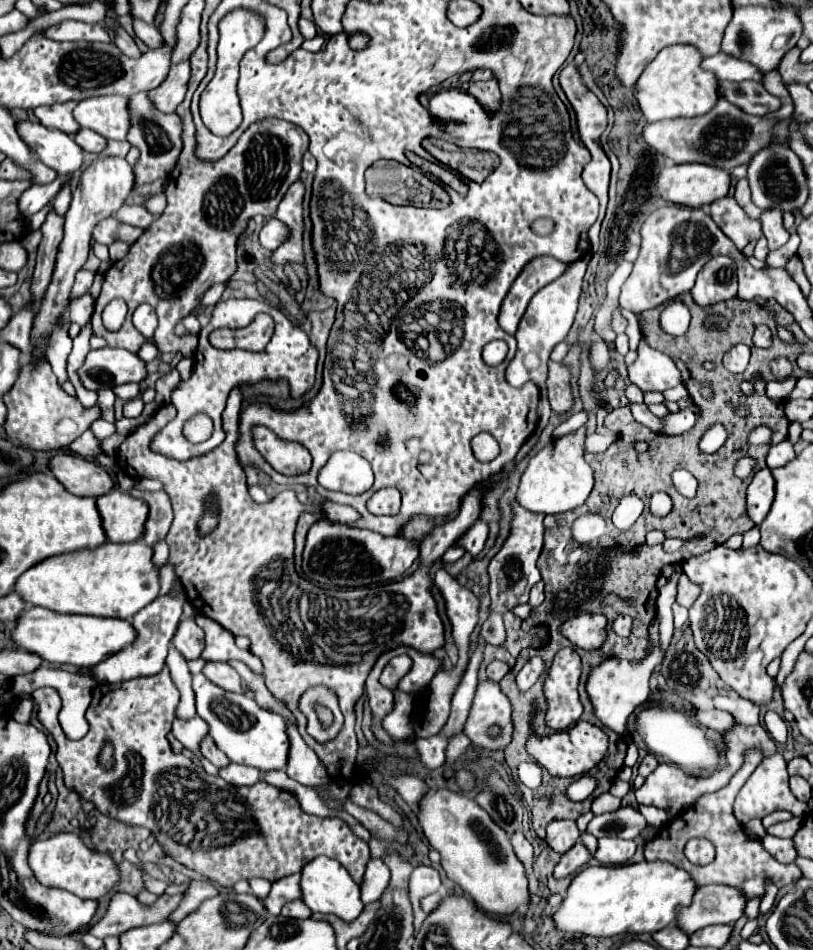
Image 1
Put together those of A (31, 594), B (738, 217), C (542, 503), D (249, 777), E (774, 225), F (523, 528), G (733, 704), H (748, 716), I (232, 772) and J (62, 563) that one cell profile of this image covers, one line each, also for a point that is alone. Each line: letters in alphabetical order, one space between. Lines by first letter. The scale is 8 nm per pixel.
A J
B
C
D I
E
F
G H

